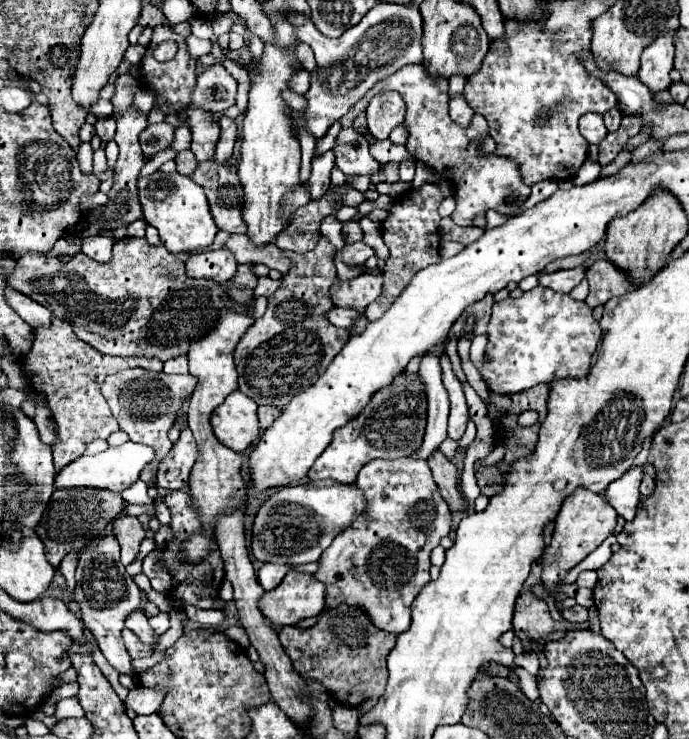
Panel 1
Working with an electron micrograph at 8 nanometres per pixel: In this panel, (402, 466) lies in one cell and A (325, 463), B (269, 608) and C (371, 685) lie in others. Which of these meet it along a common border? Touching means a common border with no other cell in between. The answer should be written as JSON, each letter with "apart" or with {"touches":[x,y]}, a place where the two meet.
{"A":{"touches":[381,458]},"B":{"touches":[325,589]},"C":{"touches":[353,605]}}

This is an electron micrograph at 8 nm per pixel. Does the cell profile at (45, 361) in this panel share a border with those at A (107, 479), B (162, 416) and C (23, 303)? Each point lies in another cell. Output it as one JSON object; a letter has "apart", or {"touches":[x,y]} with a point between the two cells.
{"A":{"touches":[70,463]},"B":{"touches":[116,373]},"C":{"touches":[45,326]}}

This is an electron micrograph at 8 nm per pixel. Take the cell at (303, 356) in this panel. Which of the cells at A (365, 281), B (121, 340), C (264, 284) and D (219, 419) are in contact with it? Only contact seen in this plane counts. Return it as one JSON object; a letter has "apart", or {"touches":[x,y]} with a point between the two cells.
{"A":{"touches":[330,293]},"B":{"touches":[264,311]},"C":{"touches":[275,290]},"D":{"touches":[248,396]}}

